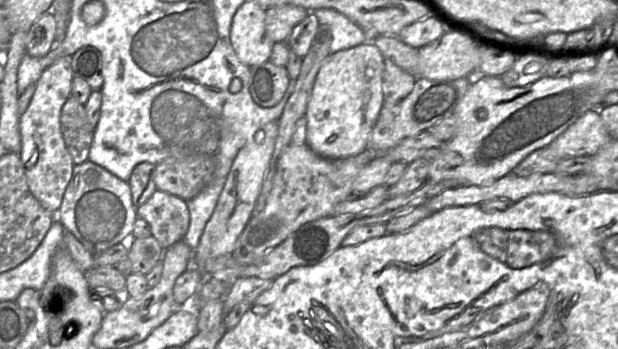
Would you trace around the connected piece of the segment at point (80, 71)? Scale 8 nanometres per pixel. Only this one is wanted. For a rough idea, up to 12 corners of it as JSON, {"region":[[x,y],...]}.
{"region":[[84,46],[70,58],[74,77],[103,85],[100,51]]}

